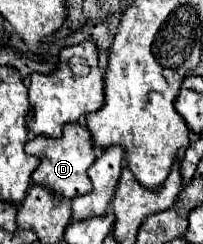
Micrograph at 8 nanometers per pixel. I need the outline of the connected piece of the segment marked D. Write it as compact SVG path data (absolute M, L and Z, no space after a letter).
M67 124L63 128L63 136L61 138L47 138L47 136L31 136L31 140L25 146L27 154L33 154L41 160L41 164L37 166L37 170L33 172L33 182L39 186L45 186L53 192L55 200L61 198L75 198L81 194L87 194L93 190L93 184L87 176L87 168L97 160L93 144L91 144L91 136L89 130L81 124Z

